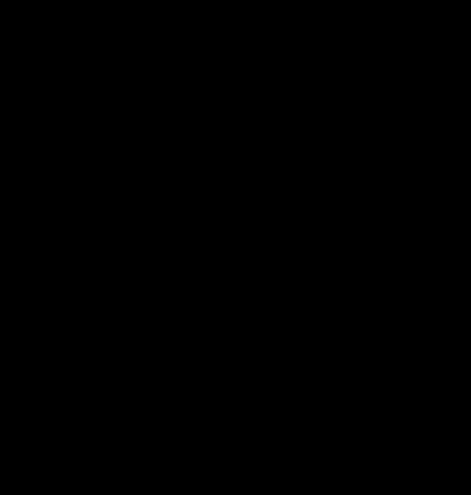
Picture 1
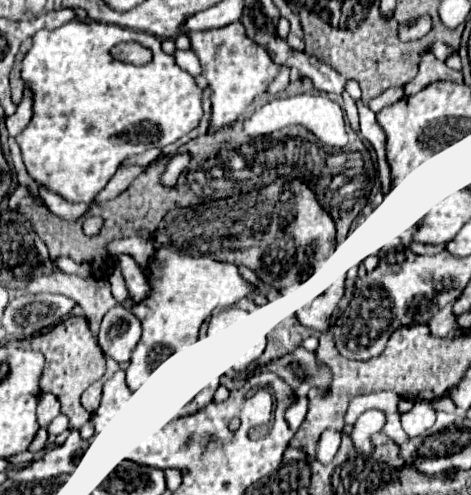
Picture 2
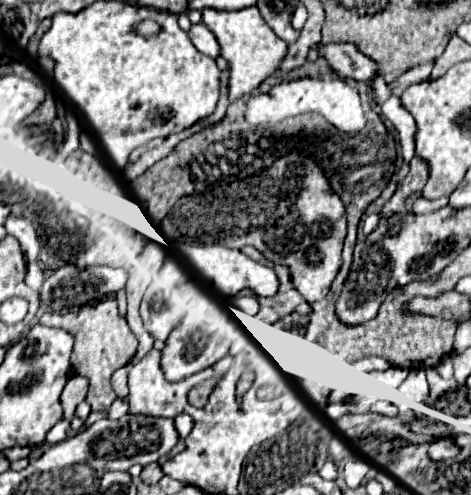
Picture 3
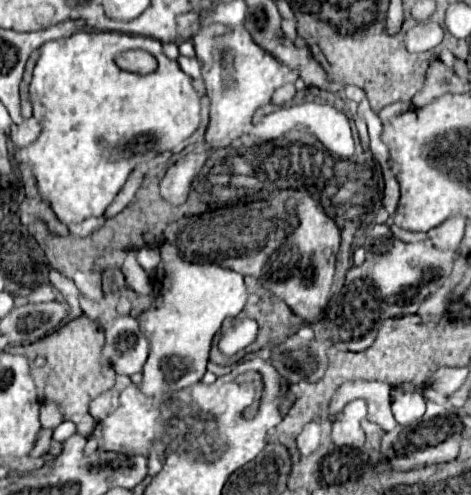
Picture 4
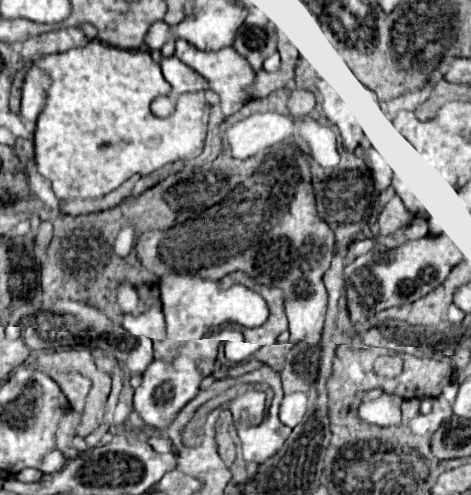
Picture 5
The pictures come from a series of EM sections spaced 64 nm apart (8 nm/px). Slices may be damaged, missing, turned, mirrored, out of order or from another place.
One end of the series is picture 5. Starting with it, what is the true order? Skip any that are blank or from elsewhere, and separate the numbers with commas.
5, 3, 2, 4

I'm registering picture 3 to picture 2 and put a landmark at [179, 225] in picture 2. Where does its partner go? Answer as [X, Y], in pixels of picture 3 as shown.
[186, 211]

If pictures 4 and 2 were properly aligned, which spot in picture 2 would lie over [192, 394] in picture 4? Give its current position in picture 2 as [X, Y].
[207, 412]

